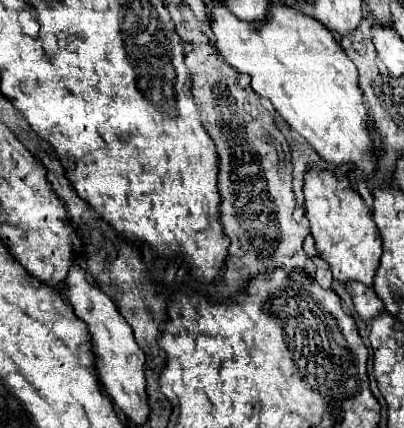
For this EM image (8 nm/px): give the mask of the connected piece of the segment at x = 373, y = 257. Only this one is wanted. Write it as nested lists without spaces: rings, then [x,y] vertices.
[[[310,168],[304,182],[306,216],[310,220],[310,232],[316,242],[318,256],[330,264],[334,280],[348,284],[352,280],[366,286],[374,284],[374,272],[382,256],[382,240],[378,228],[366,208],[364,200],[352,190],[350,178],[338,180],[334,172]]]

